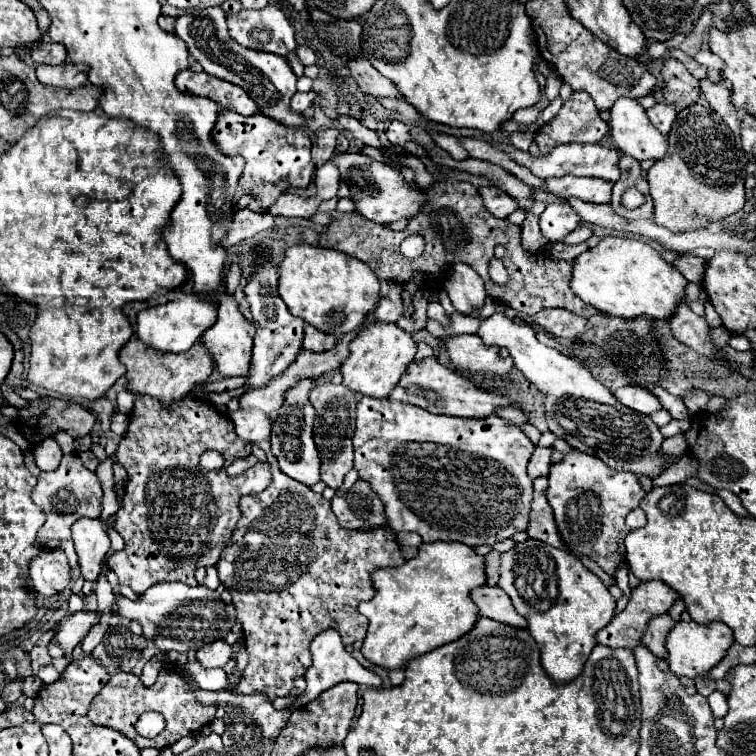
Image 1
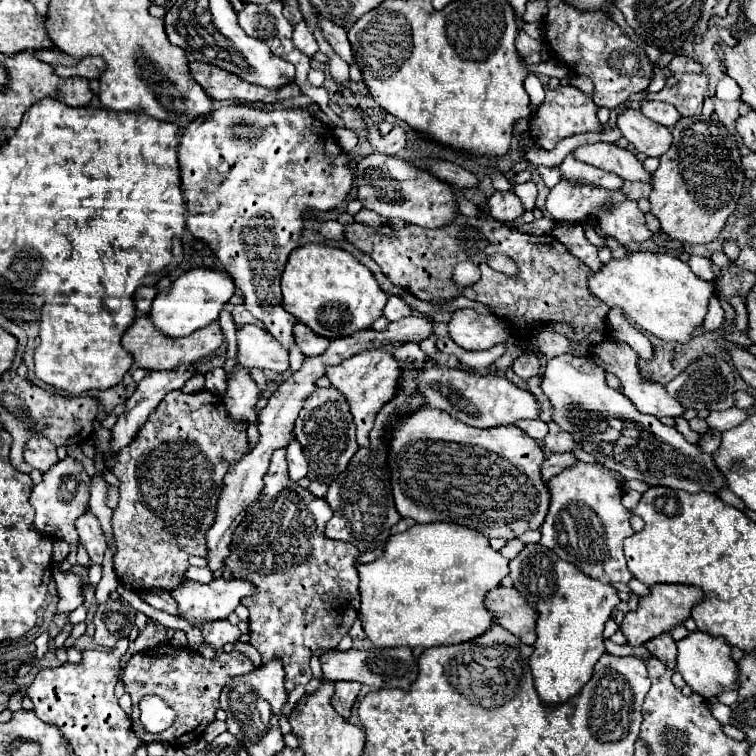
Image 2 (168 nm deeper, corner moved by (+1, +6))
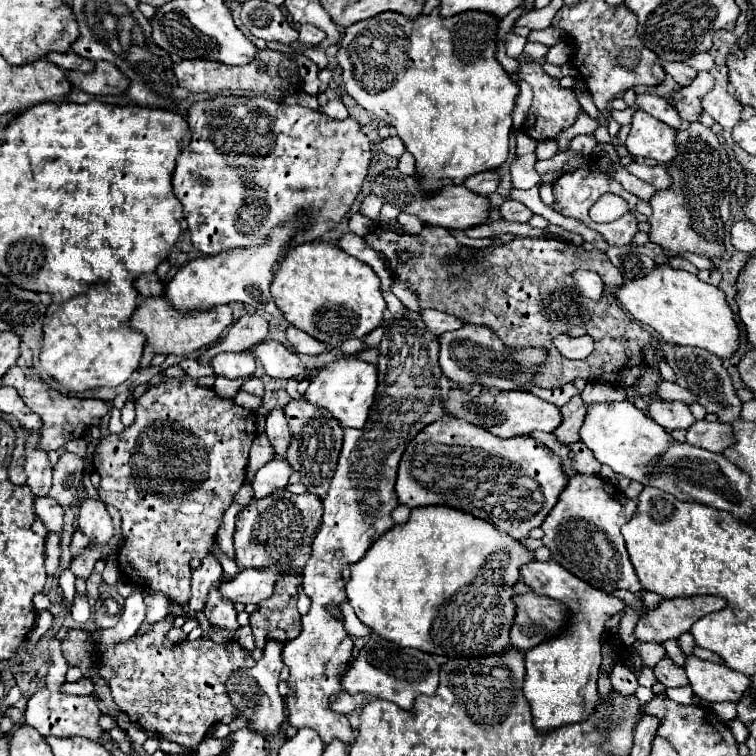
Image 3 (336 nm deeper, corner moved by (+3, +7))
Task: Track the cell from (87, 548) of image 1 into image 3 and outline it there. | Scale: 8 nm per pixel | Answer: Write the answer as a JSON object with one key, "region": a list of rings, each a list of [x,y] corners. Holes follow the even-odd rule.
{"region":[[[86,497],[80,505],[78,527],[90,537],[92,545],[104,545],[114,535],[112,517],[106,511],[106,503],[92,497]]]}

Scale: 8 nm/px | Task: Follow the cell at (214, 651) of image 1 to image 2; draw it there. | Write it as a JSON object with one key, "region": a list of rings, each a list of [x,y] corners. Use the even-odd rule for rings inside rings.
{"region":[[[216,620],[202,626],[202,636],[204,636],[206,646],[210,646],[212,650],[220,650],[226,642],[230,644],[238,642],[242,634],[238,626],[232,626],[228,620]]]}

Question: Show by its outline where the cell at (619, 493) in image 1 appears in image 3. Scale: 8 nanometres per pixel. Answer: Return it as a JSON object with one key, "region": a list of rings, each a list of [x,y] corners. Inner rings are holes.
{"region":[[[578,473],[568,479],[568,485],[560,493],[556,507],[544,519],[542,543],[552,551],[552,559],[556,563],[592,587],[606,593],[614,593],[616,589],[638,593],[642,585],[628,559],[628,551],[620,533],[620,527],[628,523],[636,511],[636,505],[632,505],[634,503],[608,481]]]}

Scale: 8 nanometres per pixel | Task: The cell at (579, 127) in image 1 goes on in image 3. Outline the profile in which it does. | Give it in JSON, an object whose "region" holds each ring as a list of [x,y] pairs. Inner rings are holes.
{"region":[[[518,59],[520,67],[518,71],[514,71],[510,77],[518,83],[518,81],[526,81],[532,87],[532,107],[526,115],[526,123],[522,125],[522,131],[526,135],[530,135],[536,141],[544,141],[544,139],[554,139],[560,131],[564,131],[568,125],[572,125],[580,113],[580,103],[576,101],[576,95],[572,89],[564,89],[560,87],[560,83],[556,79],[552,79],[542,65],[538,63],[530,63],[532,59]]]}

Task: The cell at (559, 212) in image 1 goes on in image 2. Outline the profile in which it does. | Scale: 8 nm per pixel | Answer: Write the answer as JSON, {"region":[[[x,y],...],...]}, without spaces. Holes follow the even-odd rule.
{"region":[[[560,180],[548,194],[546,210],[556,222],[584,222],[586,218],[594,216],[600,224],[604,236],[614,236],[622,246],[638,240],[648,240],[652,232],[644,224],[644,212],[638,208],[634,200],[628,200],[620,190],[610,192],[596,188],[592,184],[574,184],[568,180]]]}

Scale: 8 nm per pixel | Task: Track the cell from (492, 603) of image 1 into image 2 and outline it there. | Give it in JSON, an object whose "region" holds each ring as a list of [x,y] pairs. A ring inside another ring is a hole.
{"region":[[[498,586],[486,594],[484,606],[494,614],[494,622],[518,636],[524,644],[536,642],[536,612],[526,604],[516,588]]]}

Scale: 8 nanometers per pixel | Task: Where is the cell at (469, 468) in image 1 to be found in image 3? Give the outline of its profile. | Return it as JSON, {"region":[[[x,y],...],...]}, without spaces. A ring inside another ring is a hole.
{"region":[[[446,417],[446,421],[424,427],[424,431],[420,431],[404,451],[398,469],[396,493],[400,503],[408,505],[410,509],[426,505],[448,505],[494,523],[514,539],[526,539],[528,531],[540,527],[546,515],[552,511],[558,495],[566,487],[566,481],[568,477],[562,471],[562,459],[540,441],[532,437],[500,439],[468,421]]]}

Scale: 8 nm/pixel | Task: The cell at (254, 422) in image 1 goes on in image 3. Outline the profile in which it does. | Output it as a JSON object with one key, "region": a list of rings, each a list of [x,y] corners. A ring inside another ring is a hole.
{"region":[[[248,351],[240,353],[220,353],[214,359],[210,359],[210,367],[218,377],[228,377],[228,379],[240,379],[256,369],[256,359],[248,355]]]}

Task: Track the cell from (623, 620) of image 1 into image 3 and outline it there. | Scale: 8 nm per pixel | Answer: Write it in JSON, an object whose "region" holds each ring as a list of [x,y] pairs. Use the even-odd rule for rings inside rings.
{"region":[[[700,595],[682,599],[664,599],[656,609],[648,611],[636,625],[634,635],[638,641],[664,643],[668,639],[678,639],[682,633],[690,631],[692,623],[700,617],[720,611],[726,607],[726,599]]]}

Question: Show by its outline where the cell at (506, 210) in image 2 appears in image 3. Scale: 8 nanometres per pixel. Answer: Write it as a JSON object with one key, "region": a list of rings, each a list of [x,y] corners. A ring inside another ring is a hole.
{"region":[[[512,199],[502,203],[500,213],[502,213],[502,217],[506,221],[516,221],[516,223],[528,223],[532,219],[532,215],[534,215],[526,205],[522,205],[520,201],[512,201]]]}

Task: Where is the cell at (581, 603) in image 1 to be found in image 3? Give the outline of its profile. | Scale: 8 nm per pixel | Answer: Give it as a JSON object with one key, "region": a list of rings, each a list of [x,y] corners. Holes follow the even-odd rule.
{"region":[[[532,561],[522,569],[522,581],[532,587],[534,593],[552,597],[562,601],[572,609],[572,623],[568,623],[568,633],[546,643],[540,647],[532,647],[524,653],[526,663],[526,679],[524,679],[524,697],[530,703],[532,723],[538,731],[548,733],[552,729],[580,723],[584,721],[600,703],[596,681],[598,669],[602,663],[600,653],[600,637],[606,631],[606,621],[612,615],[626,611],[626,603],[614,595],[608,595],[600,589],[594,589],[586,581],[578,579],[570,571],[566,571],[556,561]]]}

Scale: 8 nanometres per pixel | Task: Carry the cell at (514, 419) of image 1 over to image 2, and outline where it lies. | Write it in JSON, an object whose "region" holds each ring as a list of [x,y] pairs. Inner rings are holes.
{"region":[[[520,420],[516,426],[522,428],[524,432],[528,432],[532,438],[538,438],[538,440],[542,440],[548,432],[548,424],[544,424],[542,420]]]}

